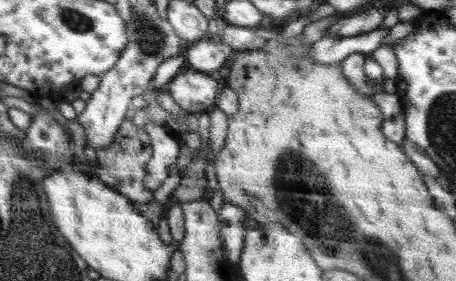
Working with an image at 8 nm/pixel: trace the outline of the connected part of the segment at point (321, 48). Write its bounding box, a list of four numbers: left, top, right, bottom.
[311,27,390,64]

